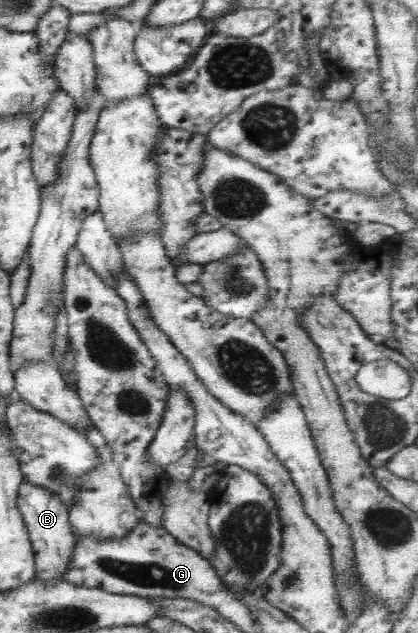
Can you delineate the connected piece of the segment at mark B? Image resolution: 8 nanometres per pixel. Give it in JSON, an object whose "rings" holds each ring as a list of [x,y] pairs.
{"rings":[[[26,478],[22,479],[19,487],[16,505],[25,521],[32,550],[35,557],[35,572],[41,581],[61,581],[63,573],[69,568],[69,563],[76,548],[76,539],[71,533],[68,518],[68,507],[63,501],[42,486],[28,484]]]}

